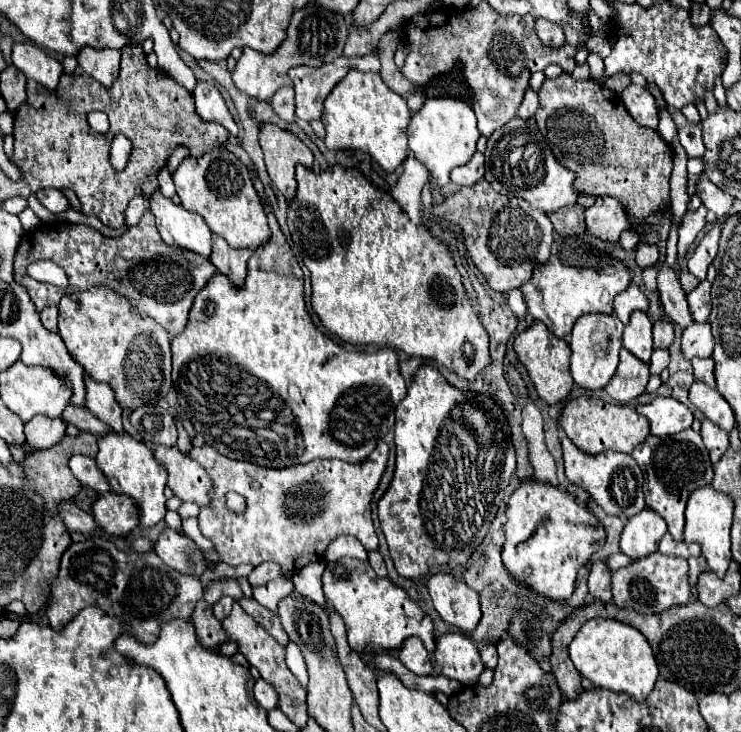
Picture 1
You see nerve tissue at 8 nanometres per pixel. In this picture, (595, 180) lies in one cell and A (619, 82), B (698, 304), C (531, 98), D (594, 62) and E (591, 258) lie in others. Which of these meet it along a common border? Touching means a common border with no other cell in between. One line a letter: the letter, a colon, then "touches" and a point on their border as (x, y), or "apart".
A: touches (612, 90)
B: apart
C: touches (538, 104)
D: touches (597, 81)
E: apart

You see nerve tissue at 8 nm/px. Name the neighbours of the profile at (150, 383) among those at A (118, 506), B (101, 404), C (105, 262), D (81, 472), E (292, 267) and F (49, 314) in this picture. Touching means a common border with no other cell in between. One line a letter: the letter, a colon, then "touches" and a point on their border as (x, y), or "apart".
A: apart
B: touches (109, 386)
C: touches (127, 302)
D: apart
E: touches (170, 364)
F: touches (56, 318)

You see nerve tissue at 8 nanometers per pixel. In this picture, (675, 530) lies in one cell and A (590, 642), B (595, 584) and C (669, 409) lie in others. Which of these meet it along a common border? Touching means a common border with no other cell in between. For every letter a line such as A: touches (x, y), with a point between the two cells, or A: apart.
A: apart
B: apart
C: touches (670, 435)

